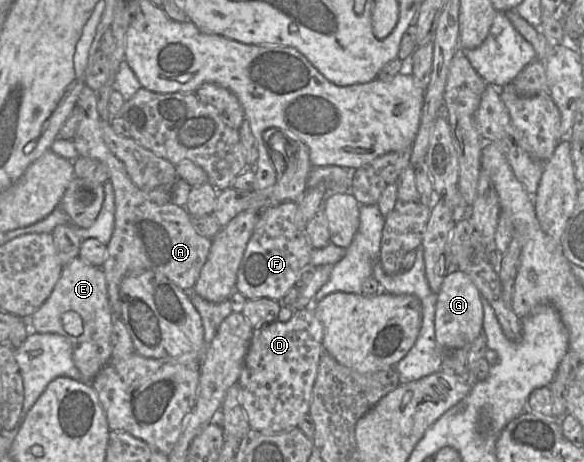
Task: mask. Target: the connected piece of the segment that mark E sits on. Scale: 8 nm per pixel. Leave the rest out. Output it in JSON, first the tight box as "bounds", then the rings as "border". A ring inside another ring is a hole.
{"bounds":[28,256,113,382],"border":[[[79,256],[73,258],[63,266],[51,295],[28,319],[28,323],[31,331],[67,337],[72,344],[73,361],[82,376],[81,381],[92,382],[112,357],[113,313],[102,267],[94,266]],[[68,311],[74,311],[81,316],[83,332],[78,337],[70,335],[64,329],[62,317]]]}

